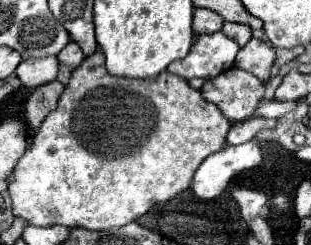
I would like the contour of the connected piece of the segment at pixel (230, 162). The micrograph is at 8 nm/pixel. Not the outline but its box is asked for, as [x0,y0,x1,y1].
[193,140,261,200]

